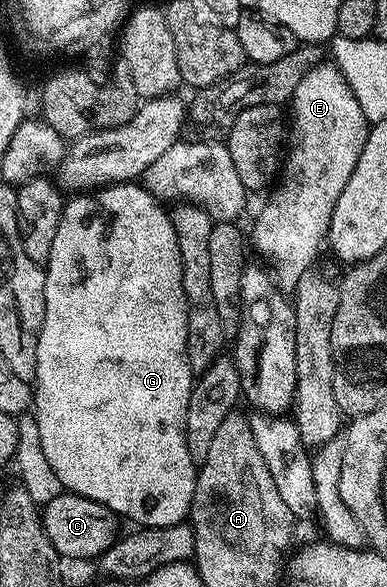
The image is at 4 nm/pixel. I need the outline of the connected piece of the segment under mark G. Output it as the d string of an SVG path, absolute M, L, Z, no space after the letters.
M124 183L122 185L104 185L101 189L79 191L75 197L66 202L61 215L61 223L57 223L57 236L53 239L53 247L49 251L49 259L45 262L45 315L41 323L41 335L37 339L37 375L33 382L33 416L37 423L37 435L41 435L41 448L45 451L45 459L49 459L49 467L53 467L57 479L61 479L64 490L68 493L76 493L85 499L93 499L115 512L115 516L124 522L132 521L132 526L144 529L160 529L161 527L173 527L182 525L188 520L189 507L193 503L193 491L195 490L195 474L197 462L187 456L187 444L185 443L185 415L189 411L189 395L193 384L193 374L187 358L187 304L185 303L185 291L181 287L181 251L177 247L177 235L173 231L171 214L161 204L159 198L153 196L148 189L144 189L139 183Z

